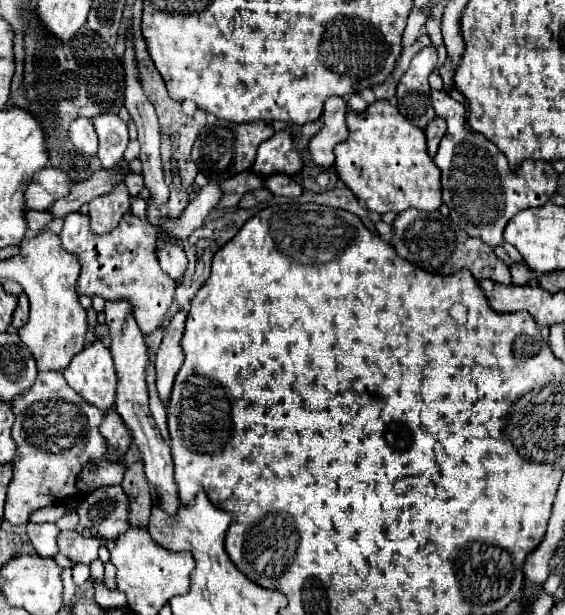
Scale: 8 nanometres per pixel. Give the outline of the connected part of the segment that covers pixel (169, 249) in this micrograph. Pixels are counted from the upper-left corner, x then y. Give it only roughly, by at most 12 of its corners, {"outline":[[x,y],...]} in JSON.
{"outline":[[159,239],[157,257],[175,281],[181,281],[187,257],[175,239]]}

